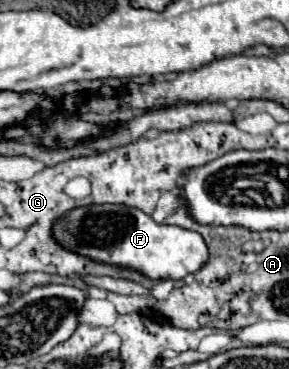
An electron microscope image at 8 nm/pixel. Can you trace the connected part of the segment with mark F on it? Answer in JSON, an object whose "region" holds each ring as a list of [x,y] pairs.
{"region":[[[88,205],[68,211],[52,225],[56,243],[72,253],[98,263],[140,271],[148,279],[184,279],[208,261],[208,249],[200,233],[174,225],[156,225],[150,215],[126,205]]]}

